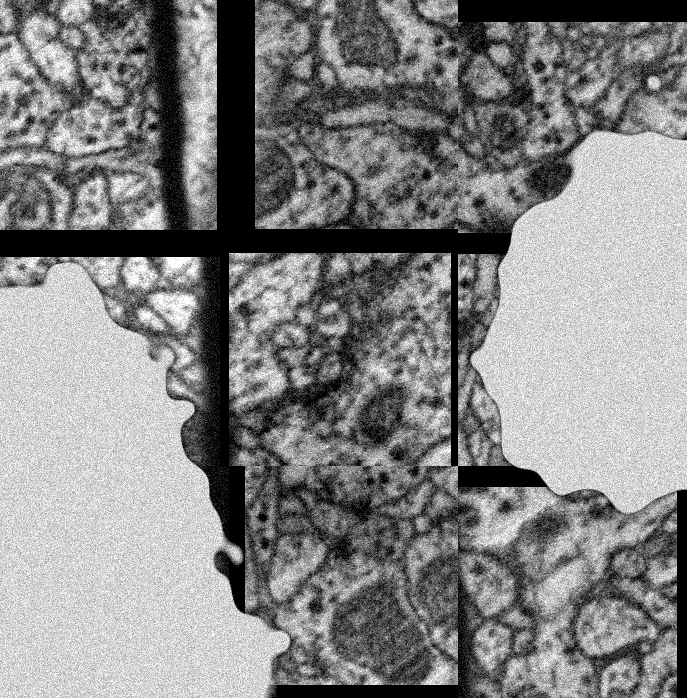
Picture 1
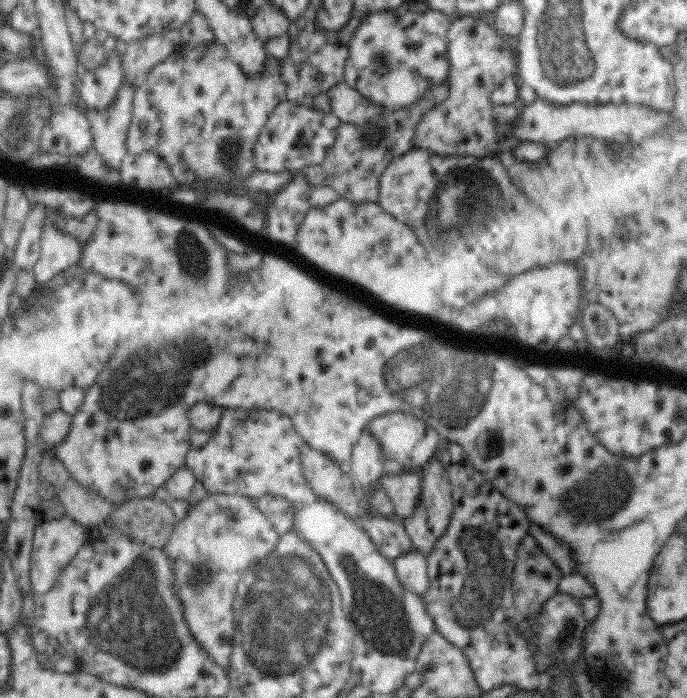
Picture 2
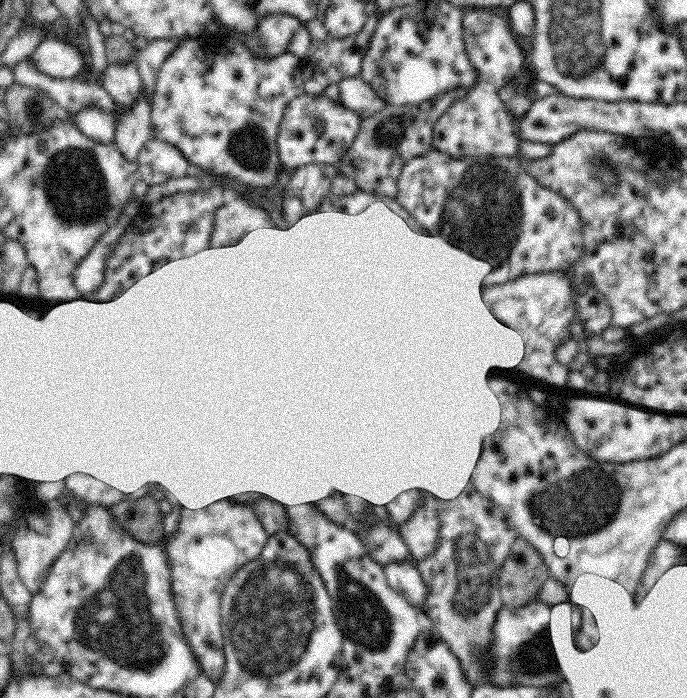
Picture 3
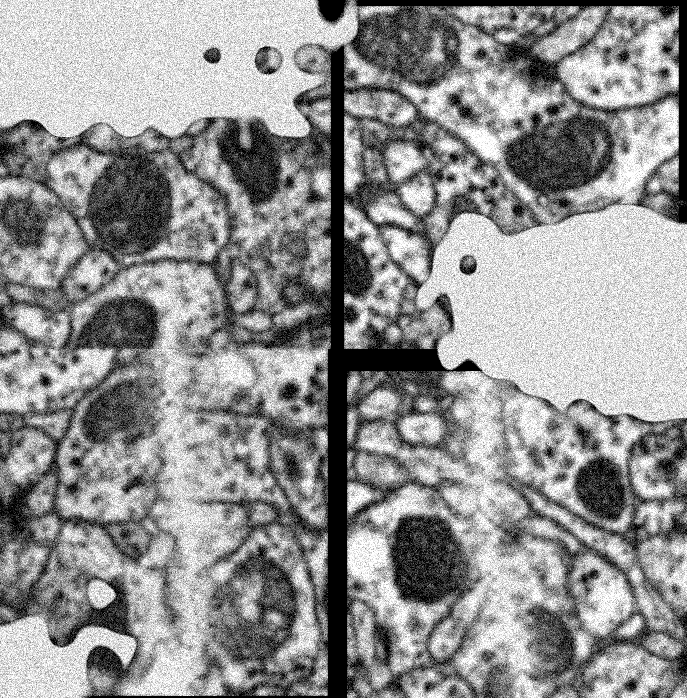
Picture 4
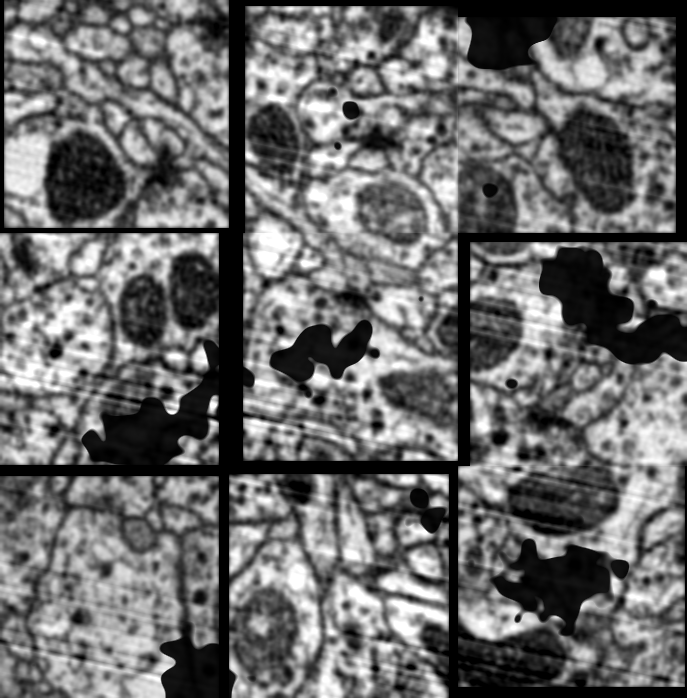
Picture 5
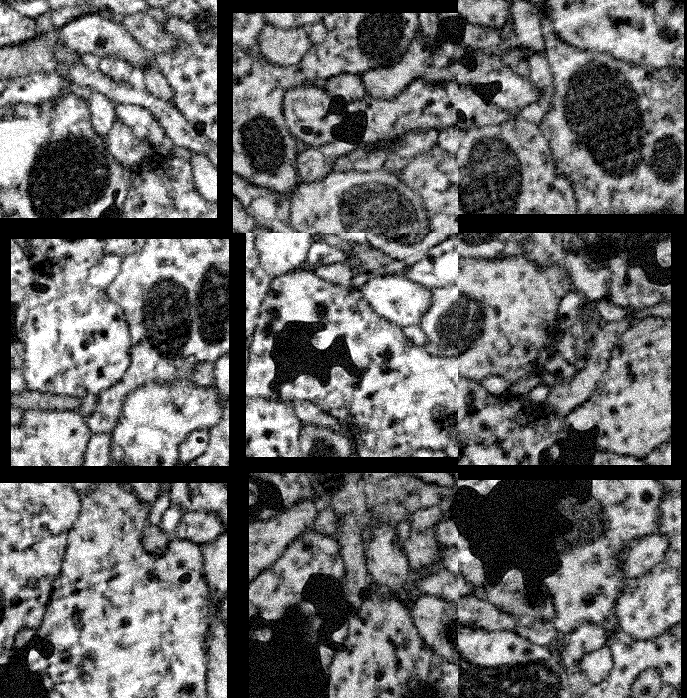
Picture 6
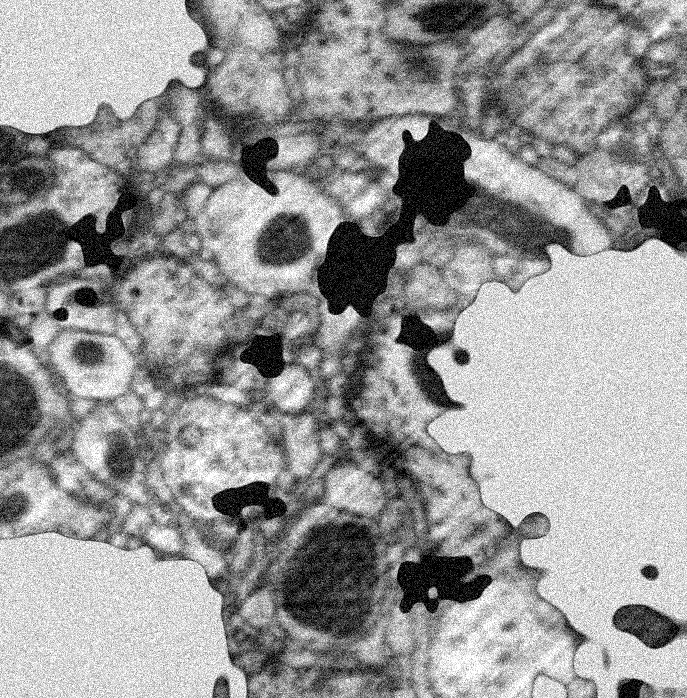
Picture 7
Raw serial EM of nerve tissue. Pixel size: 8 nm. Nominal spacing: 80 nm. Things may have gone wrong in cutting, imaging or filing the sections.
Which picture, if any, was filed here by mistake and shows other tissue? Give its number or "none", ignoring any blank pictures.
7

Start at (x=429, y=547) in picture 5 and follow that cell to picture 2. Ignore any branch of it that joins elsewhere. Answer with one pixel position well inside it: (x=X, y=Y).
(x=426, y=528)

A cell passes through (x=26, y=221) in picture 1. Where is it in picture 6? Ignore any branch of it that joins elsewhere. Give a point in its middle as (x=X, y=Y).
(x=283, y=241)

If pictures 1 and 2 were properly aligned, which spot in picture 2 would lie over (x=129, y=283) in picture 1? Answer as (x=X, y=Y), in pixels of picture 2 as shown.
(x=357, y=462)

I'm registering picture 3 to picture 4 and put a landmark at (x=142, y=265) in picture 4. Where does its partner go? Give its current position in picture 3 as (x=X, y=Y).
(x=495, y=286)

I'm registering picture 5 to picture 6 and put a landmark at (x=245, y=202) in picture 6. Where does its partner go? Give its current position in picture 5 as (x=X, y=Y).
(x=257, y=195)

